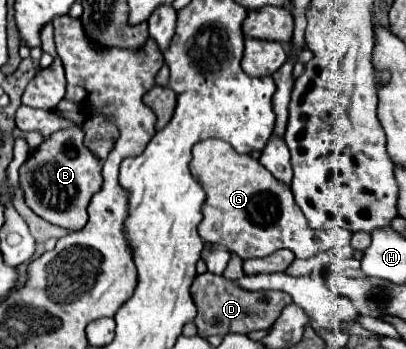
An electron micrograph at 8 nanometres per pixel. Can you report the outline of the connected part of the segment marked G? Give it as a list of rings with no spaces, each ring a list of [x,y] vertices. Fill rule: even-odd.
[[[221,139],[199,141],[193,147],[189,169],[207,195],[203,203],[203,221],[199,223],[199,235],[205,243],[223,245],[241,259],[267,257],[279,249],[293,251],[297,259],[309,259],[321,251],[349,245],[349,231],[311,229],[305,215],[299,211],[291,189],[275,181],[257,159],[237,153]]]

